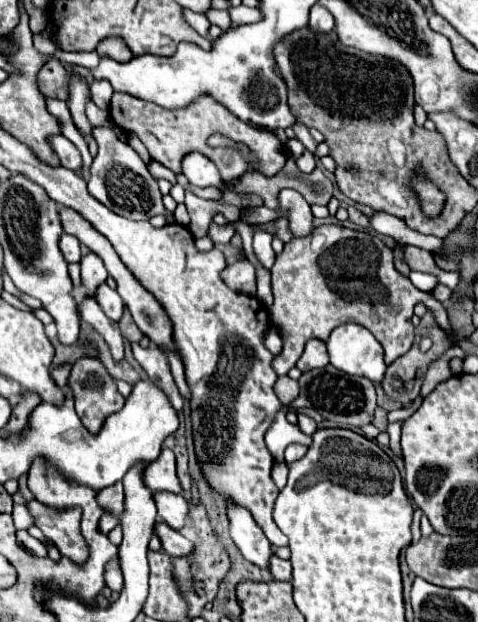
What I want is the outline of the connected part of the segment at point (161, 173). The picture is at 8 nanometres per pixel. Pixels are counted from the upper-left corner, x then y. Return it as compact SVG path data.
M151 159L149 163L147 163L147 169L149 169L149 173L153 175L153 177L171 177L171 181L173 181L173 171L171 169L167 169L167 167L163 167L159 161L155 161L155 159Z

